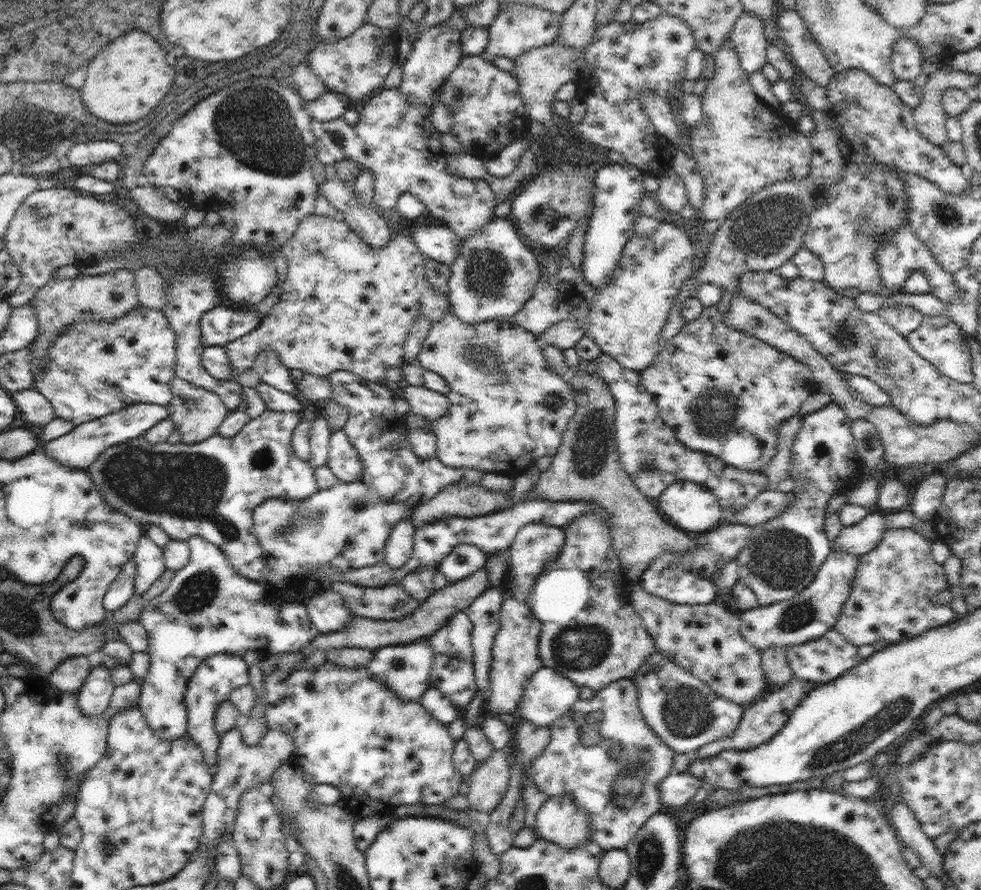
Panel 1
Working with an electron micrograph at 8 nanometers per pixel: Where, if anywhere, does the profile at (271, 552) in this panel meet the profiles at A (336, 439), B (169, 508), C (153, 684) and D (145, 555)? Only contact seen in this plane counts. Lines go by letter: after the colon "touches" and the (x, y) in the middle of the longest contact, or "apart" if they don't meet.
A: touches (351, 481)
B: touches (253, 526)
C: touches (269, 586)
D: apart

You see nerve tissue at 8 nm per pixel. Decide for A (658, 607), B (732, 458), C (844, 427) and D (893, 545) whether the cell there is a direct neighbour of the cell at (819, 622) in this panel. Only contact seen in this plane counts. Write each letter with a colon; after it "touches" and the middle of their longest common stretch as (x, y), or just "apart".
A: touches (743, 636)
B: apart
C: touches (802, 589)
D: touches (849, 592)

